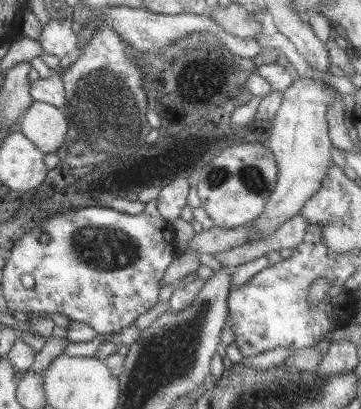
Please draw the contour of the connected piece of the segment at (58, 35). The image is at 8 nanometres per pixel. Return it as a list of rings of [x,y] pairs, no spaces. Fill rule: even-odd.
[[[48,20],[42,26],[39,36],[40,53],[38,57],[44,55],[54,55],[59,60],[65,55],[75,55],[76,37],[71,30],[71,24],[68,20],[52,21]]]

